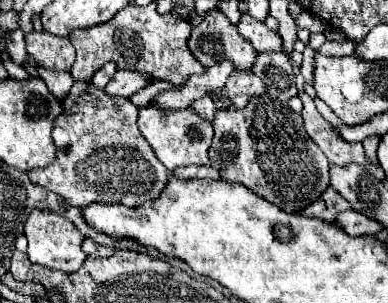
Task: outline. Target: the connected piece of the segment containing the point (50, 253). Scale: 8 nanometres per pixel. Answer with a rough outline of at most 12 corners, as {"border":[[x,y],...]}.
{"border":[[35,208],[25,222],[27,256],[73,272],[85,236],[57,212]]}

